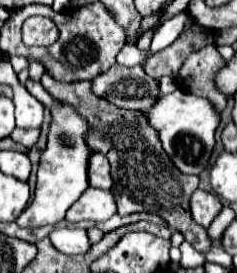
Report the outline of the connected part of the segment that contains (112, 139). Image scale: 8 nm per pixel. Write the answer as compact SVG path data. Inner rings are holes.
M47 73L41 79L41 85L53 95L57 103L71 105L83 121L87 121L87 145L91 151L99 151L109 159L117 213L153 213L167 221L167 225L179 233L183 233L185 241L189 241L197 251L207 253L211 249L211 237L207 229L197 225L189 211L191 191L199 187L199 177L189 177L181 173L173 161L165 155L159 145L159 133L153 127L147 127L147 117L141 111L127 111L111 105L107 99L97 97L91 89L91 81L77 81L75 85L63 85Z

